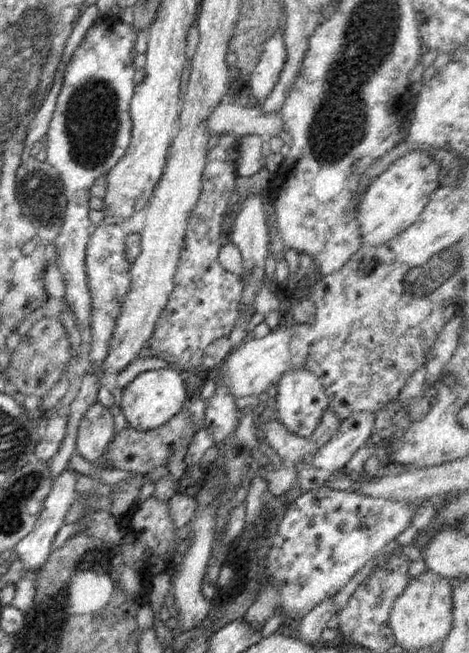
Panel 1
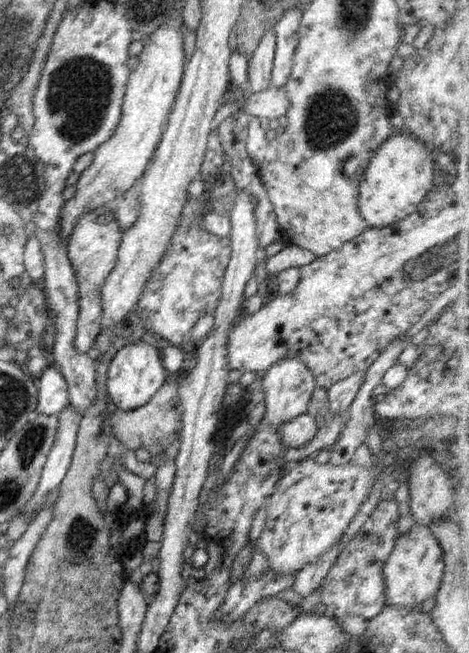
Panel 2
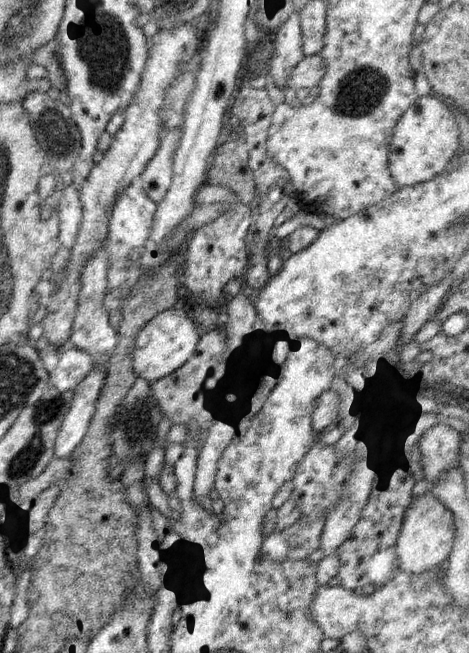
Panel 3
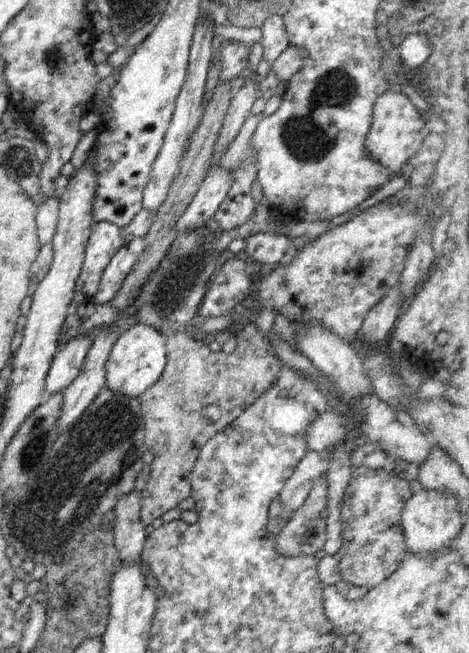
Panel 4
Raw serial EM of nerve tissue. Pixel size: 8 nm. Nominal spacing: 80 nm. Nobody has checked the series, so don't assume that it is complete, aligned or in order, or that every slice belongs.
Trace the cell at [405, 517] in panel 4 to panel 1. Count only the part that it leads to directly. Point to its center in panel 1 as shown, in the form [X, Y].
[424, 615]

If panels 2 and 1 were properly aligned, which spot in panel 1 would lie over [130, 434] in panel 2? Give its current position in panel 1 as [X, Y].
[149, 457]

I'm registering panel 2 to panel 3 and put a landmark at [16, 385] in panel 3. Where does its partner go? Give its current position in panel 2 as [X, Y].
[7, 405]

